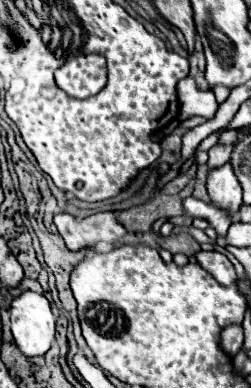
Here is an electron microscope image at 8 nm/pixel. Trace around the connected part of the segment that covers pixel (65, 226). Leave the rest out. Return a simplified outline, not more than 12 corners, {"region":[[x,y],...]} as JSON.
{"region":[[112,212],[54,224],[68,250],[88,244],[118,246],[126,234]]}

